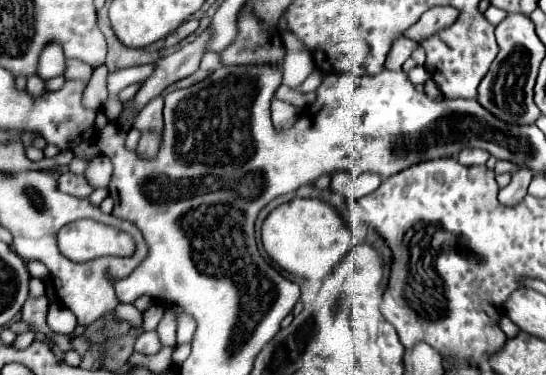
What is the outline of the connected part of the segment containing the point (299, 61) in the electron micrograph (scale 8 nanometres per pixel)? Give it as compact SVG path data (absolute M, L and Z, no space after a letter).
M287 51L283 59L283 85L297 89L307 79L313 67L315 67L315 61L309 51L301 51L301 53Z

